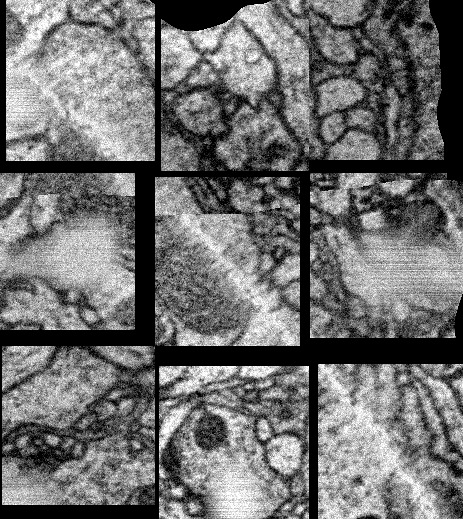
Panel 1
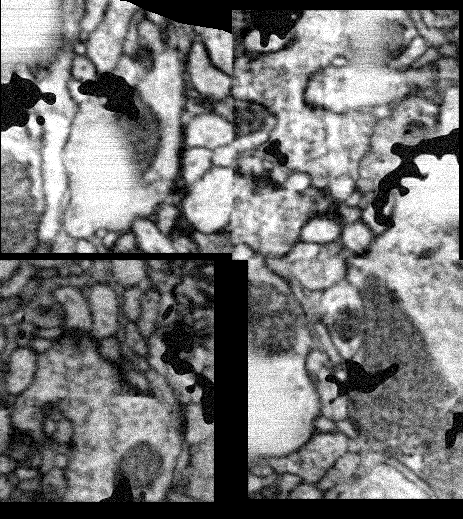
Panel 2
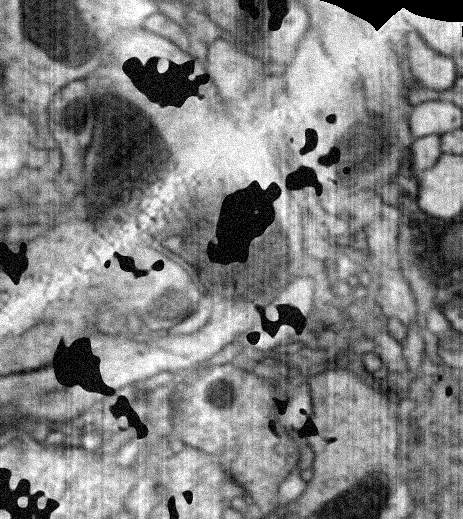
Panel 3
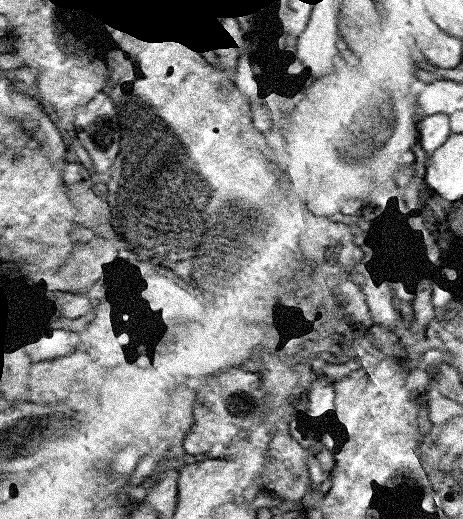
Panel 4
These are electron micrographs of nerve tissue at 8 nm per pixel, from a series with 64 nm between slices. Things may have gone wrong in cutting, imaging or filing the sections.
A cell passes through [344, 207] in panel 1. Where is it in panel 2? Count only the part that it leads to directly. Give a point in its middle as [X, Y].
[127, 269]

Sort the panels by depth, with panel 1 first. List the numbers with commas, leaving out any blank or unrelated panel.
1, 3, 4, 2

